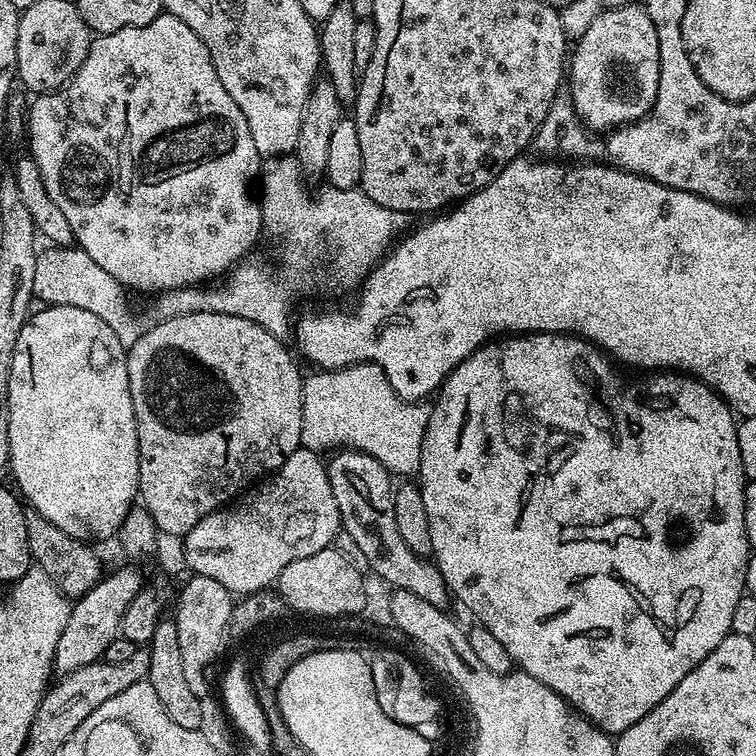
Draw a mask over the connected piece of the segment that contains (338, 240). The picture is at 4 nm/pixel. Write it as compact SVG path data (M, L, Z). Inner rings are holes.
M292 154L269 156L260 165L260 213L267 235L280 239L280 265L277 268L271 268L268 264L252 264L249 268L240 266L227 277L229 280L226 284L220 284L217 288L171 288L155 297L152 308L135 312L124 297L125 286L112 275L106 274L106 270L102 270L102 266L98 266L90 254L86 254L79 246L48 246L37 254L33 297L41 300L39 303L44 306L78 306L78 310L90 310L90 314L98 314L98 318L102 318L102 322L106 322L106 326L118 334L118 342L122 342L126 350L132 348L134 342L138 342L138 338L142 338L142 334L149 332L156 324L195 312L234 314L234 318L246 318L270 334L287 337L287 332L288 335L290 332L288 315L300 292L308 292L316 287L355 289L388 255L398 237L410 228L409 213L378 206L378 202L374 202L374 198L370 198L358 186L346 190L324 186L312 200L312 192L304 185L304 179L306 176L300 161Z

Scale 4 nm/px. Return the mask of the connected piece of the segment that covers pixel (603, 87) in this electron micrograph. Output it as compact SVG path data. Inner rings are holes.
M629 2L626 6L603 9L590 30L575 41L566 72L566 88L585 128L607 134L648 115L658 94L659 77L658 30L654 30L654 22L643 3Z

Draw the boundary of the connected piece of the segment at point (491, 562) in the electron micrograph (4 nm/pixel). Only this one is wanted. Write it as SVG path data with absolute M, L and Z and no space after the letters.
M533 332L531 334L512 334L507 338L497 338L480 348L476 352L468 355L462 363L454 369L444 380L438 389L438 395L432 404L430 422L426 426L426 434L422 438L422 458L420 459L420 471L418 473L418 487L422 494L423 505L426 506L426 518L430 521L430 542L432 543L431 559L434 561L437 570L442 574L445 586L449 593L456 596L473 612L475 623L481 624L483 628L488 628L498 642L502 642L503 648L510 653L513 665L519 671L530 674L538 678L550 690L557 692L567 704L571 704L576 711L581 712L595 728L600 728L609 734L619 734L630 730L634 722L638 722L702 658L706 658L716 649L718 642L722 642L728 637L732 630L732 619L734 618L734 606L738 606L738 598L742 598L744 591L744 579L746 578L746 562L748 561L748 539L744 533L744 485L746 477L742 470L742 454L738 454L738 434L736 426L737 417L734 415L728 403L716 392L712 391L707 384L696 379L694 376L681 374L675 370L664 370L659 374L648 374L645 380L632 380L627 384L618 373L615 372L613 361L595 344L571 334L562 332Z

